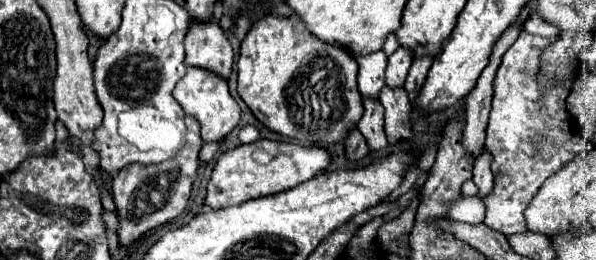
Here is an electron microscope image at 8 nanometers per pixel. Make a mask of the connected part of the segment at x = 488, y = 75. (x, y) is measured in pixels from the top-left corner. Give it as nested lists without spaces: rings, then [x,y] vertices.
[[[511,24],[503,36],[497,40],[489,66],[483,70],[483,74],[477,80],[477,86],[473,88],[473,92],[469,92],[467,96],[467,122],[463,128],[463,146],[466,152],[475,161],[484,146],[486,138],[487,120],[489,120],[489,112],[491,112],[491,98],[493,98],[493,78],[495,72],[501,64],[501,56],[507,52],[507,48],[517,40],[519,34],[519,26]]]

